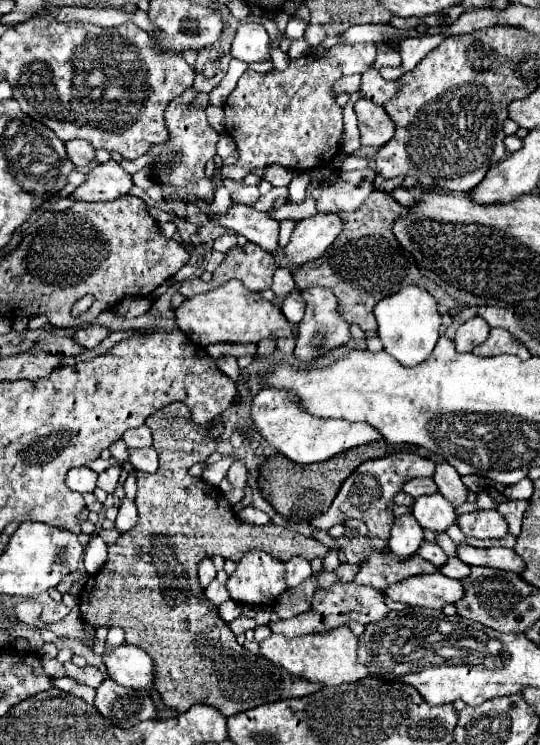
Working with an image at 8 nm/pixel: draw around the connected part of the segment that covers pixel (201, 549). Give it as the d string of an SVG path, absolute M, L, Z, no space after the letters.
M170 403L158 411L154 411L146 425L152 429L154 449L160 459L160 467L154 475L150 473L136 473L138 477L138 493L136 493L136 507L138 507L138 523L122 533L116 543L108 545L108 559L104 567L88 577L84 589L80 591L80 615L84 623L98 627L122 627L124 641L134 647L142 647L156 663L156 689L162 695L162 701L168 709L176 713L186 713L194 703L204 703L220 709L222 715L232 717L236 713L254 709L264 703L274 703L280 699L304 697L320 689L316 683L304 683L304 679L296 679L294 675L282 675L280 667L268 663L268 659L260 655L252 655L246 647L240 647L236 635L230 627L220 619L216 607L204 597L202 587L198 585L198 563L206 557L220 555L224 559L232 559L238 563L248 551L260 549L272 555L278 561L288 561L290 557L298 555L306 561L316 557L324 559L328 547L316 541L314 537L304 537L292 529L268 523L262 527L246 525L236 519L232 507L224 499L218 487L204 483L202 479L190 477L188 469L200 459L206 459L214 453L216 443L206 439L206 427L192 423L186 405Z

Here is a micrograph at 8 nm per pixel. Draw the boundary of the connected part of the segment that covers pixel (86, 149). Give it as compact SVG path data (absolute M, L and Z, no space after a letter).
M84 139L68 141L66 151L68 151L72 163L76 163L76 167L86 167L96 159L96 149L92 149L92 145Z

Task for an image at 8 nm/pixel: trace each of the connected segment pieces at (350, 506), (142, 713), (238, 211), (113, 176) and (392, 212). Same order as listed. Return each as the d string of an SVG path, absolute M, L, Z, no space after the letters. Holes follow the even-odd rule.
M392 453L392 455L380 457L380 459L366 461L344 481L344 485L340 487L340 491L338 491L336 499L332 501L328 513L312 519L310 529L312 531L316 531L316 529L328 531L336 523L344 523L346 519L358 519L358 521L364 521L368 525L368 529L372 531L374 537L388 541L390 529L392 529L394 519L396 519L394 513L392 513L396 493L402 491L402 487L408 479L432 477L434 469L436 469L434 461L418 457L414 453ZM358 507L364 507L364 511L358 509Z
M104 679L96 689L94 707L104 719L122 729L156 717L156 707L146 691L122 687L112 679Z
M232 201L232 207L226 213L208 213L208 217L224 229L244 235L248 241L260 245L264 251L278 249L280 223L268 217L268 213L258 213L252 205L240 205Z
M108 161L96 165L88 179L72 195L76 201L114 201L122 195L128 195L132 189L132 175L126 173L120 163Z
M380 189L372 191L372 195L356 211L350 211L350 213L340 211L338 217L344 221L340 237L336 239L336 243L332 243L332 247L328 247L328 251L322 255L322 259L306 263L298 271L294 271L296 287L308 289L314 285L322 285L322 287L332 289L338 297L340 315L344 315L344 319L348 319L348 323L360 325L360 329L364 329L364 331L378 329L376 317L372 313L374 305L380 299L394 295L396 291L400 291L402 287L406 287L410 283L432 293L432 297L440 305L444 305L448 301L448 313L456 311L454 299L444 289L440 289L436 283L432 283L432 285L424 283L422 273L414 265L410 265L404 259L404 255L400 253L398 239L392 233L392 225L400 215L402 215L402 205L398 201L394 201L390 193L384 193Z

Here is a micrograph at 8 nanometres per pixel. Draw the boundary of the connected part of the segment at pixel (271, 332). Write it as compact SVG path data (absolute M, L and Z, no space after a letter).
M228 281L216 291L208 291L196 297L188 297L176 309L176 325L188 339L196 345L212 345L212 343L254 343L258 345L262 339L280 339L290 337L294 325L282 315L282 311L262 299L258 293L248 291L240 281Z

